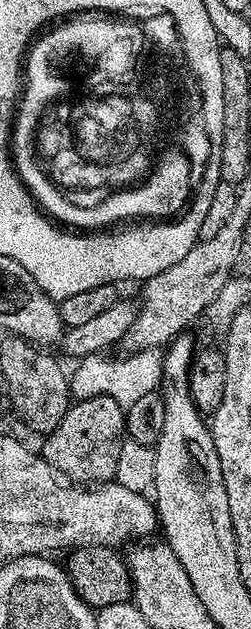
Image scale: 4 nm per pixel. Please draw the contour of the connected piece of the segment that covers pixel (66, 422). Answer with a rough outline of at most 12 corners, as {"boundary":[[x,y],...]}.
{"boundary":[[97,395],[66,406],[41,455],[71,483],[107,483],[125,409]]}

